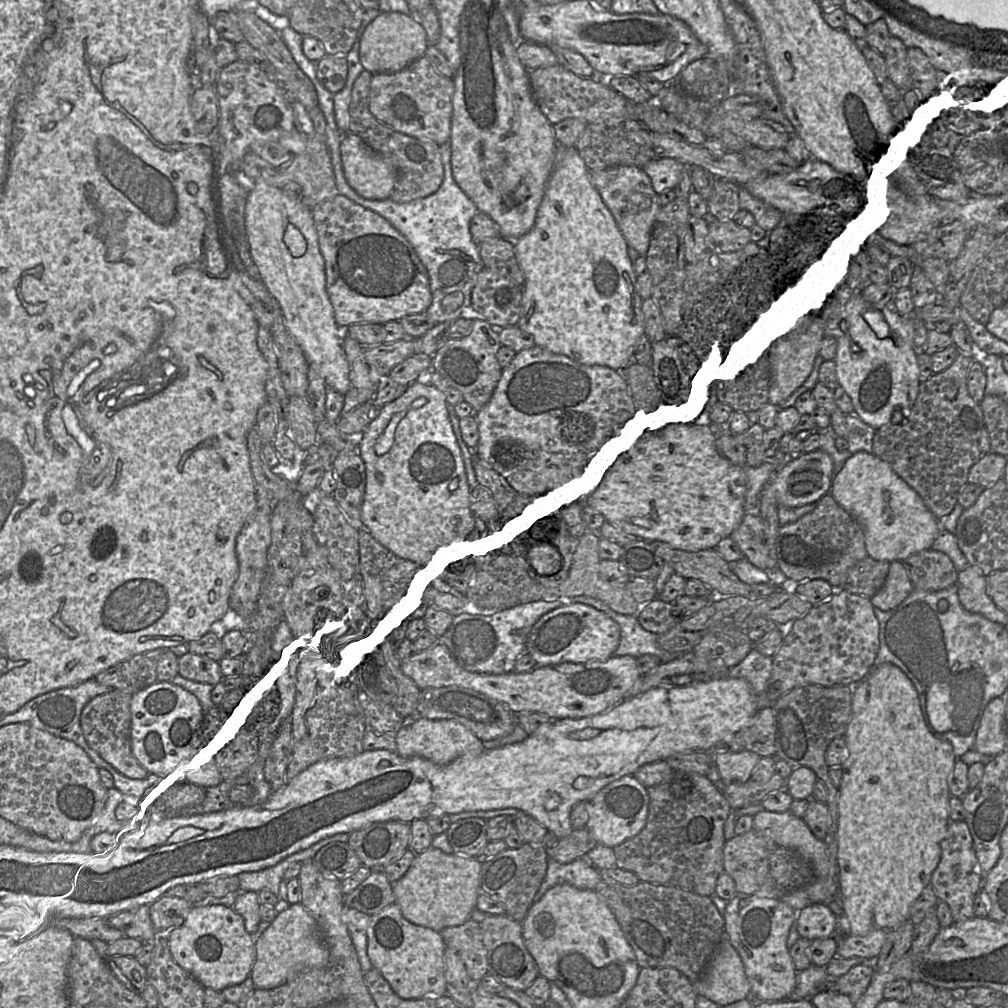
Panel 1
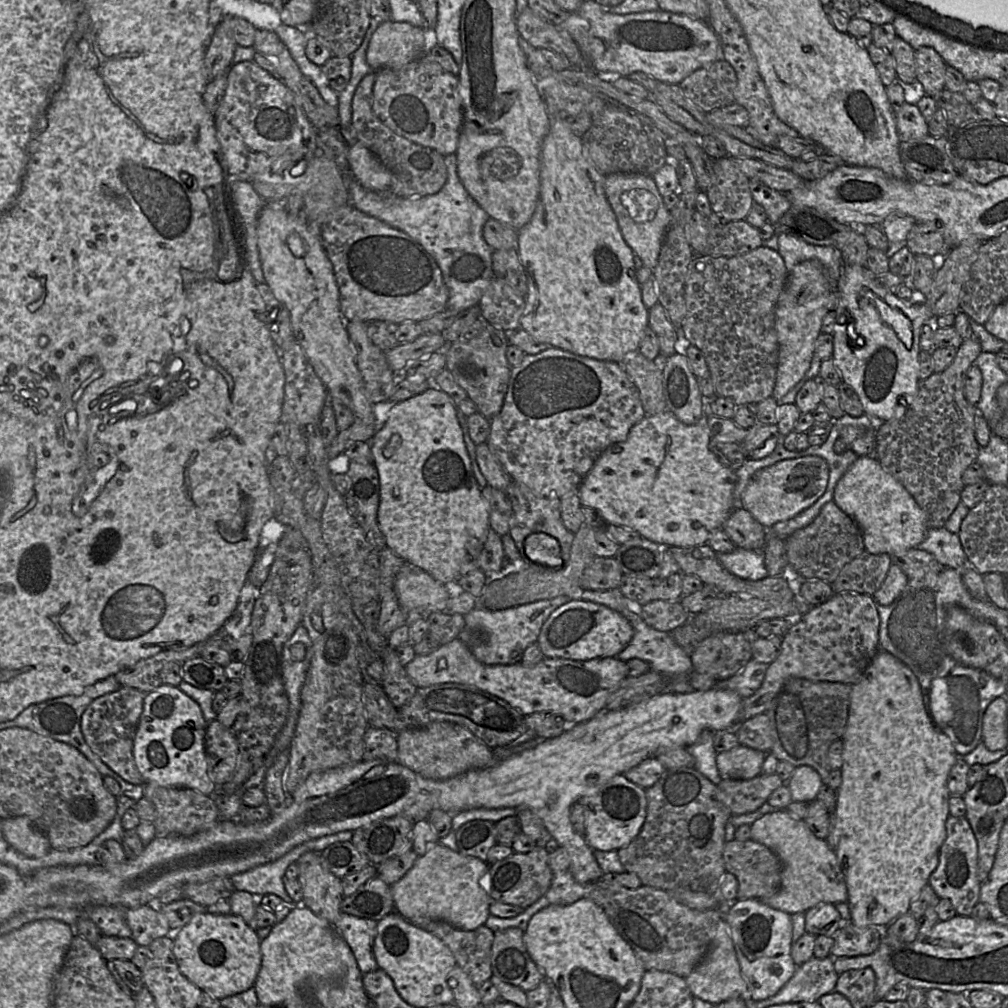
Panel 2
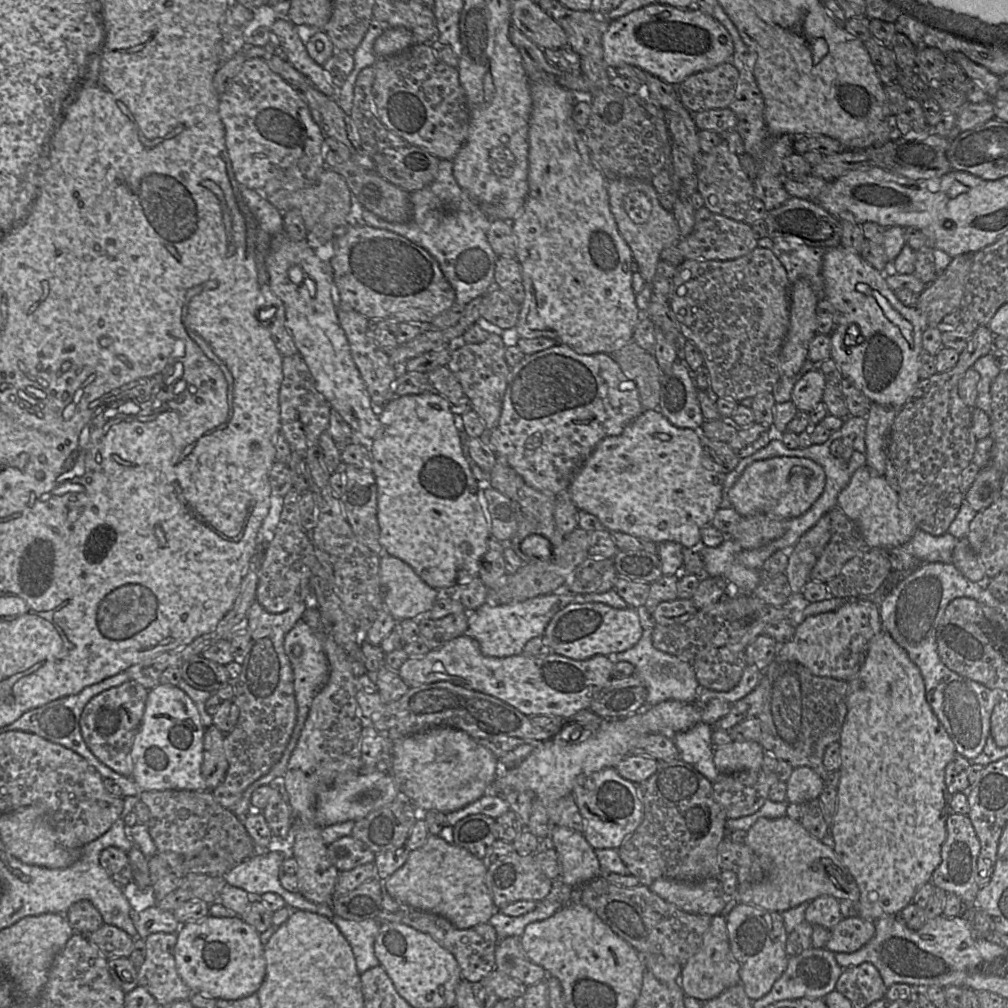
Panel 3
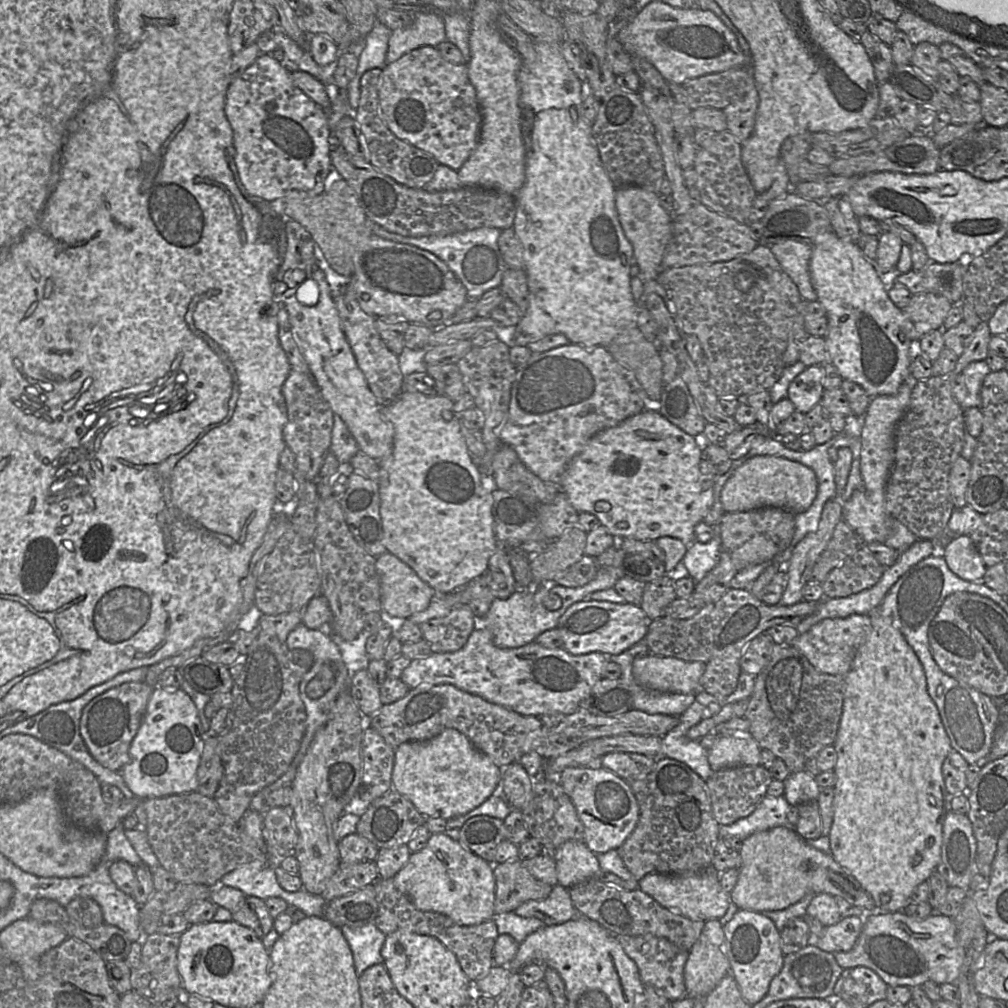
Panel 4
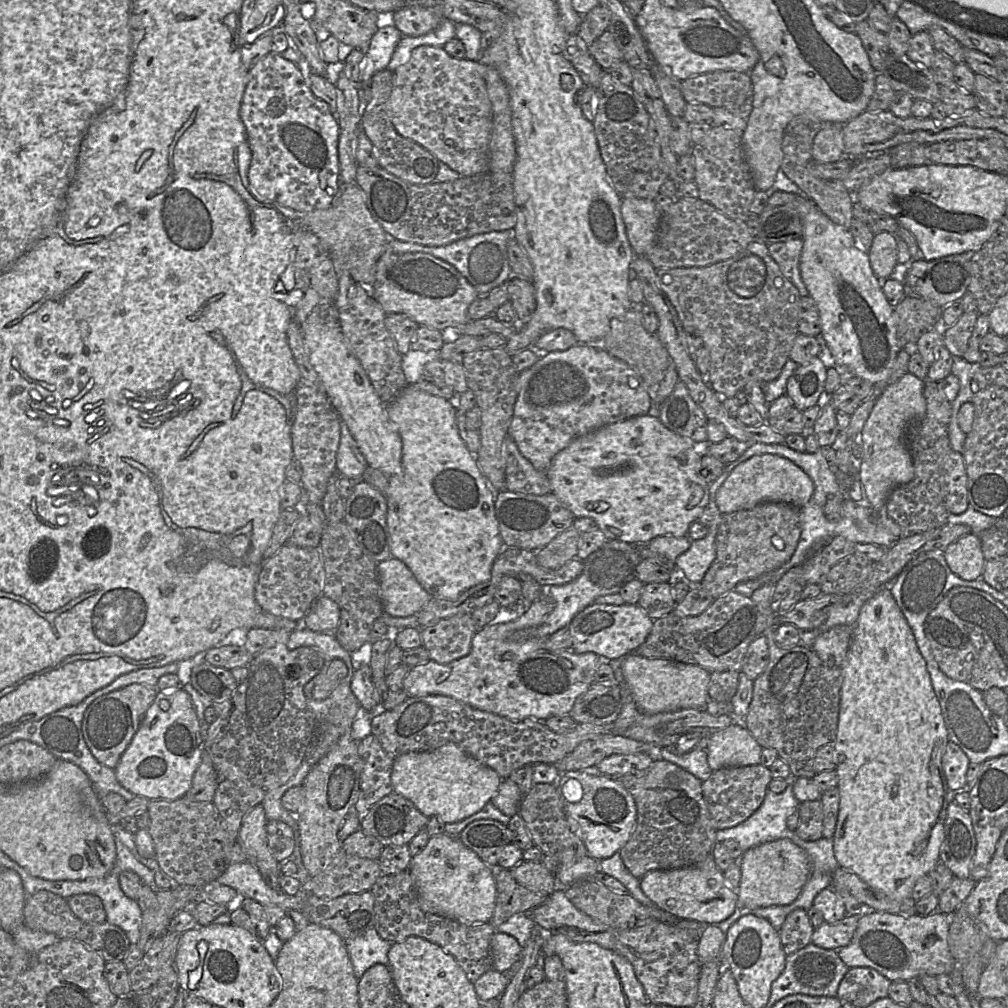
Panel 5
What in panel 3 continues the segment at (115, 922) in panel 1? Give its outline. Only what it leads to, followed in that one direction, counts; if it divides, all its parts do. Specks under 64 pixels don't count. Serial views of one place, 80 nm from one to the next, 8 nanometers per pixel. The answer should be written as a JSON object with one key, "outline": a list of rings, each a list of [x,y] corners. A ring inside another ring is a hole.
{"outline":[[[136,905],[130,911],[130,918],[141,939],[145,940],[154,933],[175,933],[181,927],[173,912],[164,911],[156,906]]]}

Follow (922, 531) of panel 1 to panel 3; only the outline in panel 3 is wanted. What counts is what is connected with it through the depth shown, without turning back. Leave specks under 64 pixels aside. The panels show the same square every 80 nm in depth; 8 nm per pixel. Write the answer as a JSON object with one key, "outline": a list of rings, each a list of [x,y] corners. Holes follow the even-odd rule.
{"outline":[[[864,465],[852,475],[837,497],[837,507],[855,524],[865,544],[871,548],[902,547],[917,530],[903,501],[883,476],[873,476]]]}

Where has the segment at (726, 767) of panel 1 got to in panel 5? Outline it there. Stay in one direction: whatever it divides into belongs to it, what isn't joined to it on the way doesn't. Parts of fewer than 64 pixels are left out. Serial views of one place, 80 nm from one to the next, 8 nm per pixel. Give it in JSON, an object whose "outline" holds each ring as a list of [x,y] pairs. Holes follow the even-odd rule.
{"outline":[[[744,720],[709,736],[707,761],[712,771],[760,764],[761,753],[762,748],[744,727]]]}

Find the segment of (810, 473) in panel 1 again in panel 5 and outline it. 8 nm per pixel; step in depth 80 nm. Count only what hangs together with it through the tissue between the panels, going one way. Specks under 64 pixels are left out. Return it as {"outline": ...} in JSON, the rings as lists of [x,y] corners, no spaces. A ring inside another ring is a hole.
{"outline":[[[776,454],[755,455],[735,467],[716,493],[722,514],[751,509],[764,502],[784,502],[802,508],[812,497],[814,483],[800,467]]]}

